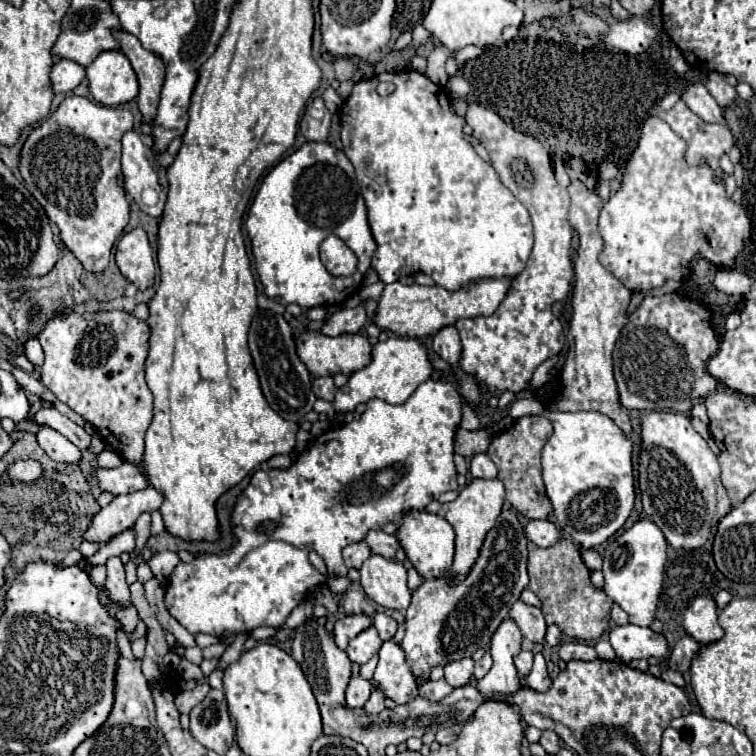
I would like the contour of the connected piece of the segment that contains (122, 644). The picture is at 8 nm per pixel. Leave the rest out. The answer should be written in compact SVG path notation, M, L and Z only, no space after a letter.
M122 629L117 630L117 641L118 641L120 654L129 660L133 660L134 655L131 649L131 643L127 639L127 636L124 630Z

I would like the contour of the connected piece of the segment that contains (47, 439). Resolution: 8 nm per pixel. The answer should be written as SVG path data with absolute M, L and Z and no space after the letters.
M45 426L39 434L37 434L37 442L39 446L47 452L47 456L55 462L67 462L67 464L79 464L79 460L83 458L81 450L69 442L63 434L59 434L57 430Z

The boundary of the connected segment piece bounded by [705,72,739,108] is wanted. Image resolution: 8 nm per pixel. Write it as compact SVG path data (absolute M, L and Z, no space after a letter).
M711 72L711 74L707 76L705 86L709 88L711 96L717 100L717 104L719 104L721 108L727 108L729 104L733 104L733 102L739 98L739 96L737 96L737 90L735 90L733 86L729 86L729 84L725 82L725 78L723 78L721 74L717 74L717 72Z

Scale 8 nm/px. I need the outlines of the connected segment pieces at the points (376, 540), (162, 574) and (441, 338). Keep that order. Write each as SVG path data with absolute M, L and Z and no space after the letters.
M369 530L365 542L369 544L373 554L387 556L389 560L395 558L395 552L399 548L399 540L395 536L391 536L391 534L385 534L383 530Z
M163 550L163 552L157 552L151 560L149 560L149 566L155 574L155 578L167 586L169 584L169 576L173 572L173 568L179 564L179 556L175 552L169 552L169 550Z
M443 326L433 336L433 350L447 360L451 366L457 366L459 354L461 354L461 340L455 326Z

